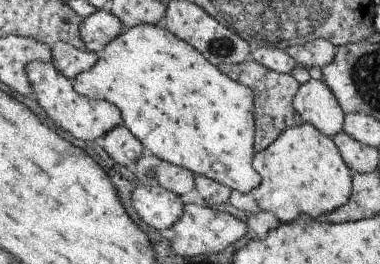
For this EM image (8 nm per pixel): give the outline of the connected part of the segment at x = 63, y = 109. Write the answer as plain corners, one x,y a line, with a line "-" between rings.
31,61
26,66
26,71
33,87
32,96
58,127
62,127
74,137
82,141
94,141
98,137
104,137
112,128
123,125
121,111
116,105
106,100
93,100
76,93
72,80
62,75
52,62

